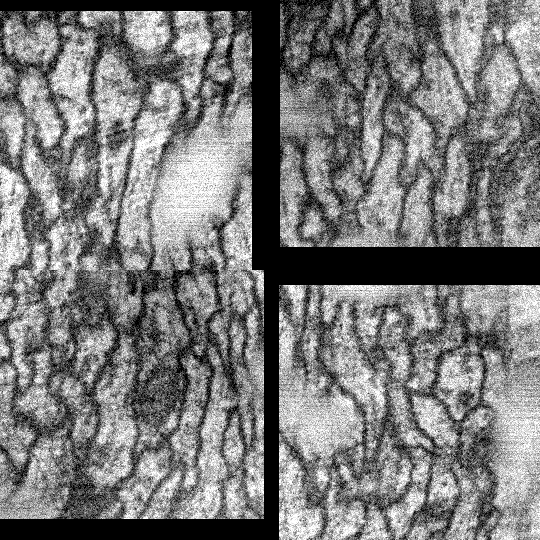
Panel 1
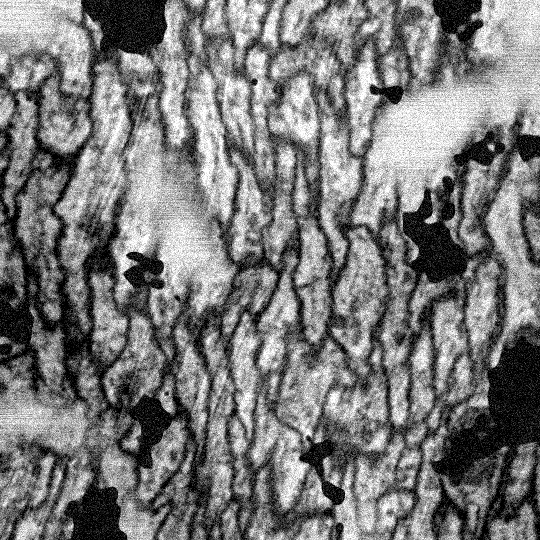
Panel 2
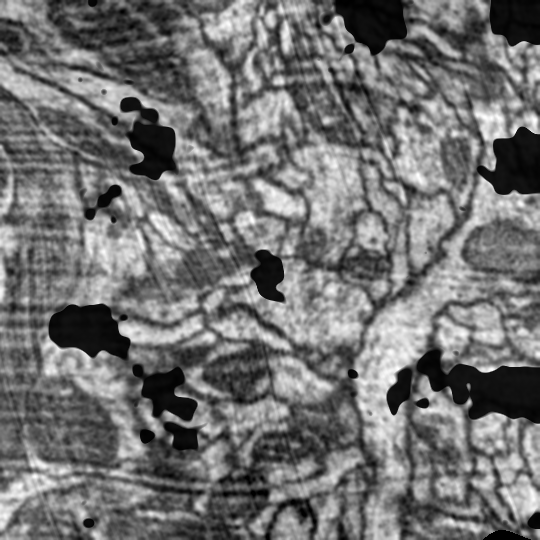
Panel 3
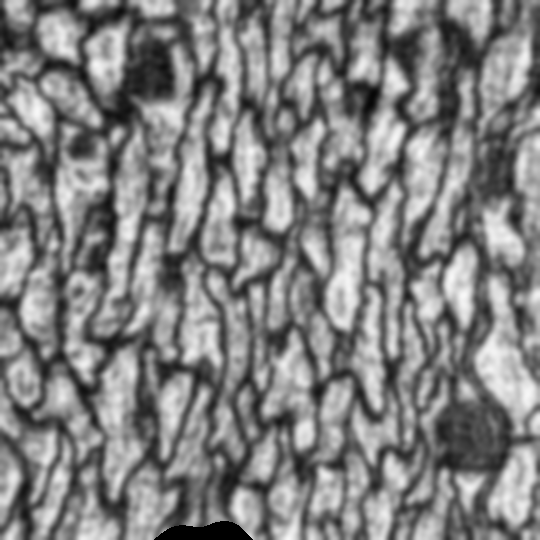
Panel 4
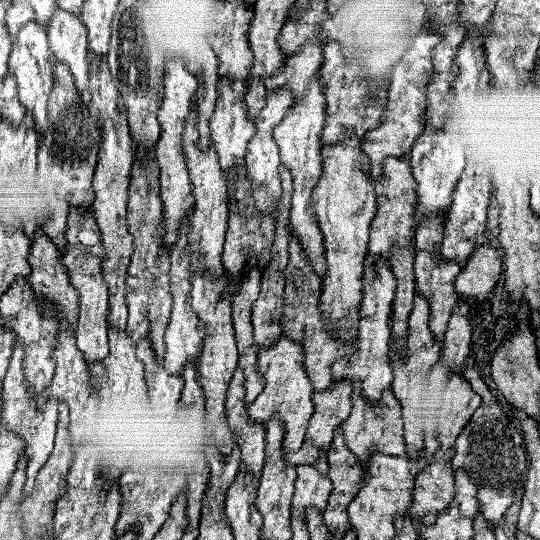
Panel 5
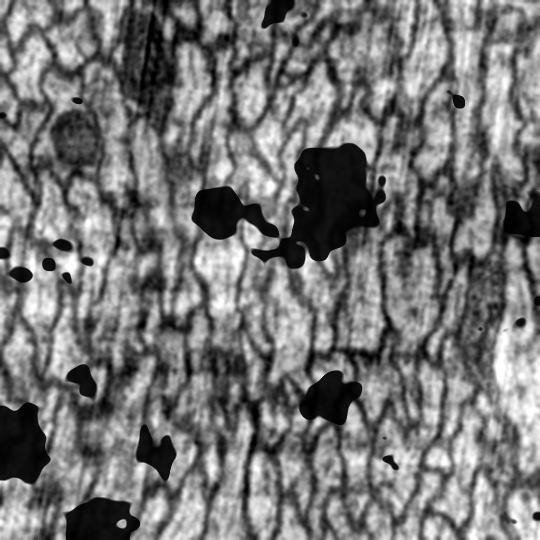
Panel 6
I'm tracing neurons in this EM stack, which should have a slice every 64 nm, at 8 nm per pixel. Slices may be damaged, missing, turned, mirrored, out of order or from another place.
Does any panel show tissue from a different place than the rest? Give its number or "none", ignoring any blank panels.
3

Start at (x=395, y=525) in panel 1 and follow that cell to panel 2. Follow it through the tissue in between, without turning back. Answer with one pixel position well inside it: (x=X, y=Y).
(x=373, y=478)

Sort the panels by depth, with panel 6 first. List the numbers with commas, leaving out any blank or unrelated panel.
6, 5, 4, 2, 1

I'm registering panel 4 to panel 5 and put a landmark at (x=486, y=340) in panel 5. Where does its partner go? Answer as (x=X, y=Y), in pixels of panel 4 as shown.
(x=471, y=336)

